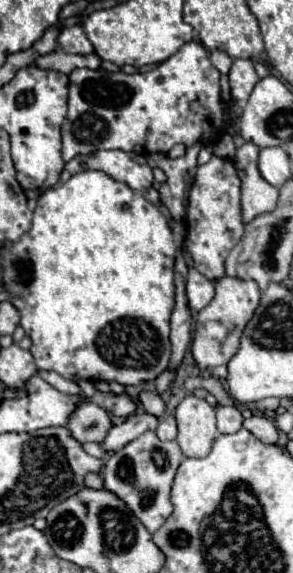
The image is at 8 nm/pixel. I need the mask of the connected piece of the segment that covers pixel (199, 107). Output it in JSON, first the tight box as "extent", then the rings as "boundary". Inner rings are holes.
{"extent":[62,42,240,162],"boundary":[[[188,42],[166,62],[156,66],[146,74],[124,74],[108,72],[104,68],[88,70],[80,68],[70,74],[70,92],[68,92],[68,114],[62,122],[62,160],[68,162],[78,154],[92,154],[98,150],[118,148],[124,152],[152,154],[168,152],[174,144],[182,142],[186,146],[202,138],[206,144],[212,144],[228,128],[228,118],[236,118],[240,108],[236,104],[224,104],[220,98],[220,74],[210,62],[208,50],[200,42]]]}

